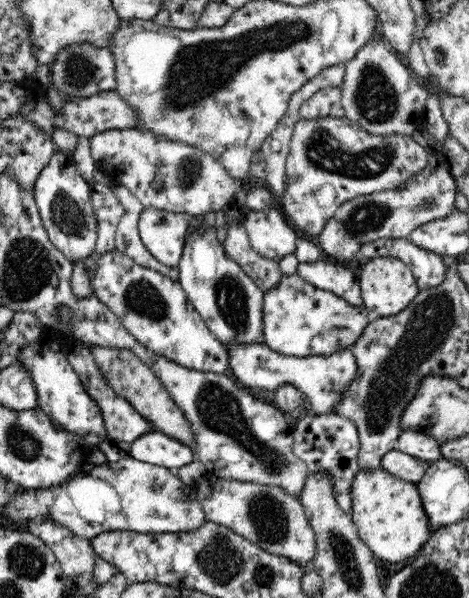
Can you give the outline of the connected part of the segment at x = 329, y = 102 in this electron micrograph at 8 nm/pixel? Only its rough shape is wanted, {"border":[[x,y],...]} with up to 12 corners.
{"border":[[321,87],[301,105],[300,116],[345,116],[340,87]]}

